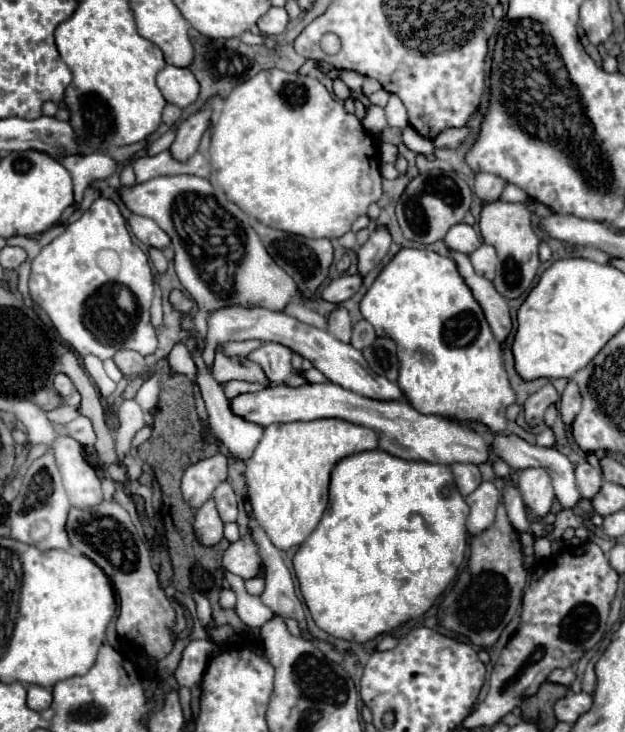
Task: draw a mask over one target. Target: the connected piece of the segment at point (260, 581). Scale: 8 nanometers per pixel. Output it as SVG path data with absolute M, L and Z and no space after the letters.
M261 565L259 573L255 577L251 577L251 579L245 581L245 589L251 595L261 595L263 593L263 589L265 589L265 569L263 569L263 565Z

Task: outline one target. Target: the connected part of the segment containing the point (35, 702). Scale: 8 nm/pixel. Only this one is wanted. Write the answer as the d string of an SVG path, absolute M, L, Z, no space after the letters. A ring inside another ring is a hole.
M31 685L29 693L27 693L27 705L35 711L43 711L49 709L49 705L53 703L53 695L49 689L41 687L41 685Z

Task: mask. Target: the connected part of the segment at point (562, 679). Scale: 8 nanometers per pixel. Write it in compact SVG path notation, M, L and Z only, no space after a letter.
M567 667L567 669L555 669L547 679L549 679L551 683L559 683L559 685L569 687L569 685L575 681L575 671L573 671L573 667Z

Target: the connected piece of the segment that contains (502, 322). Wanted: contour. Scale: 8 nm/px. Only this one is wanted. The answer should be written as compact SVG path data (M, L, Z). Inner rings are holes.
M451 253L453 259L459 263L459 273L463 275L463 279L467 279L467 285L471 287L475 299L479 301L479 305L483 307L483 313L487 317L487 323L495 335L495 339L499 343L503 343L509 333L511 333L511 327L513 327L513 321L511 321L511 315L509 315L509 305L507 305L507 299L503 299L491 281L475 275L473 267L471 267L471 261L467 255L459 255L459 253Z

